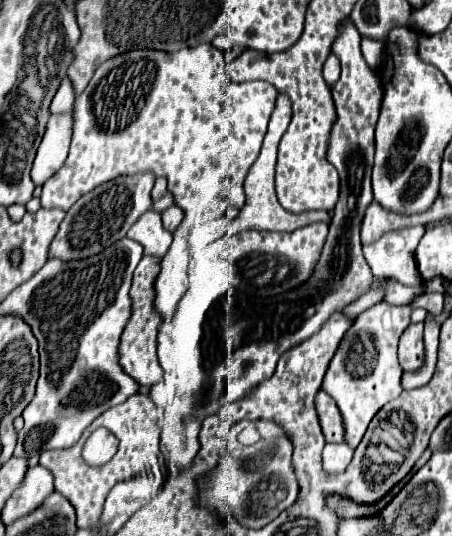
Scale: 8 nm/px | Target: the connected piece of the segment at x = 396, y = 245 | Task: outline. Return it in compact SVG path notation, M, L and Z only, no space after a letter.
M398 229L382 235L370 247L364 247L364 257L374 271L374 277L392 277L408 287L416 287L422 283L418 277L418 267L414 259L414 251L418 241L422 239L426 229Z

